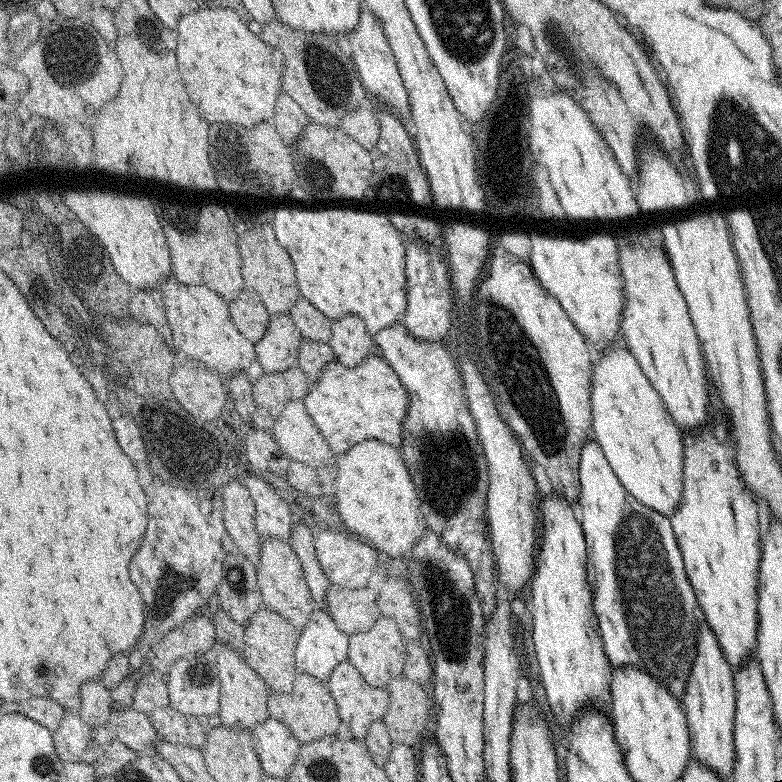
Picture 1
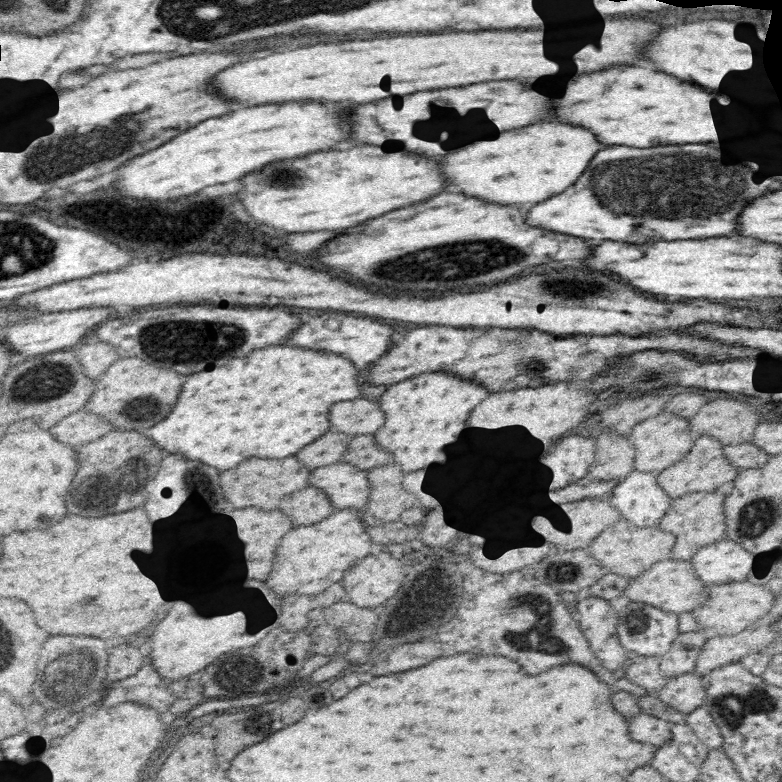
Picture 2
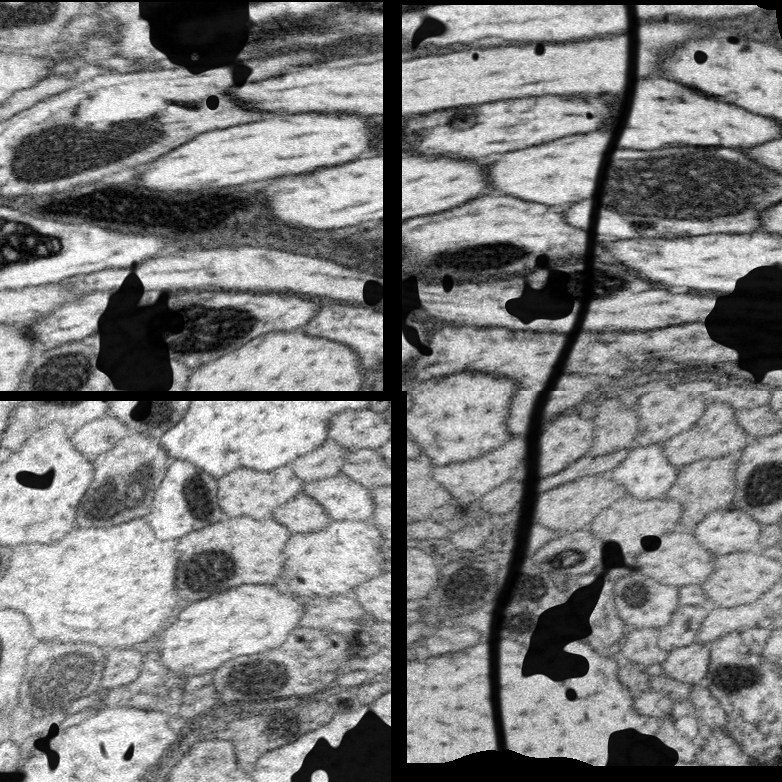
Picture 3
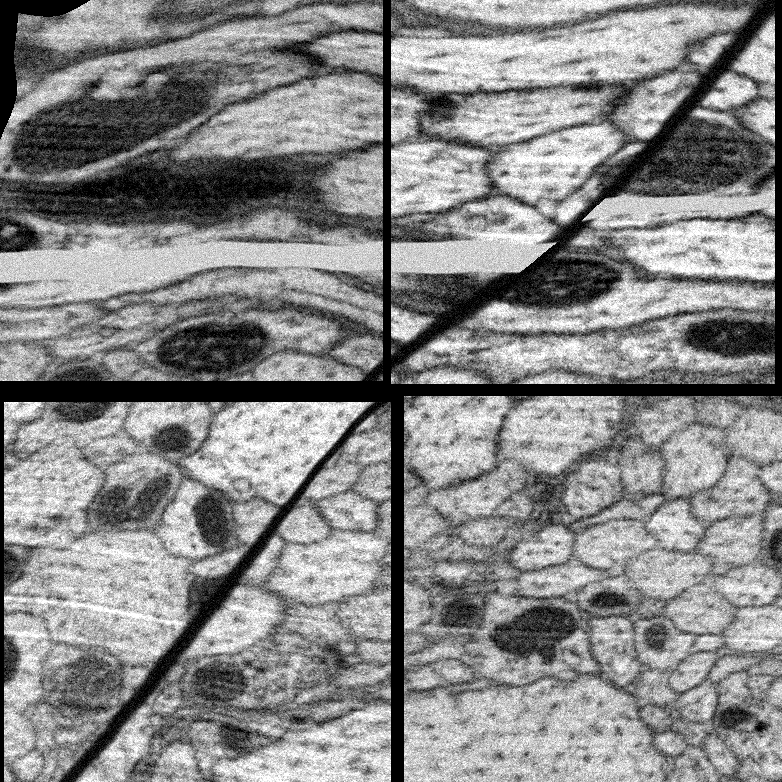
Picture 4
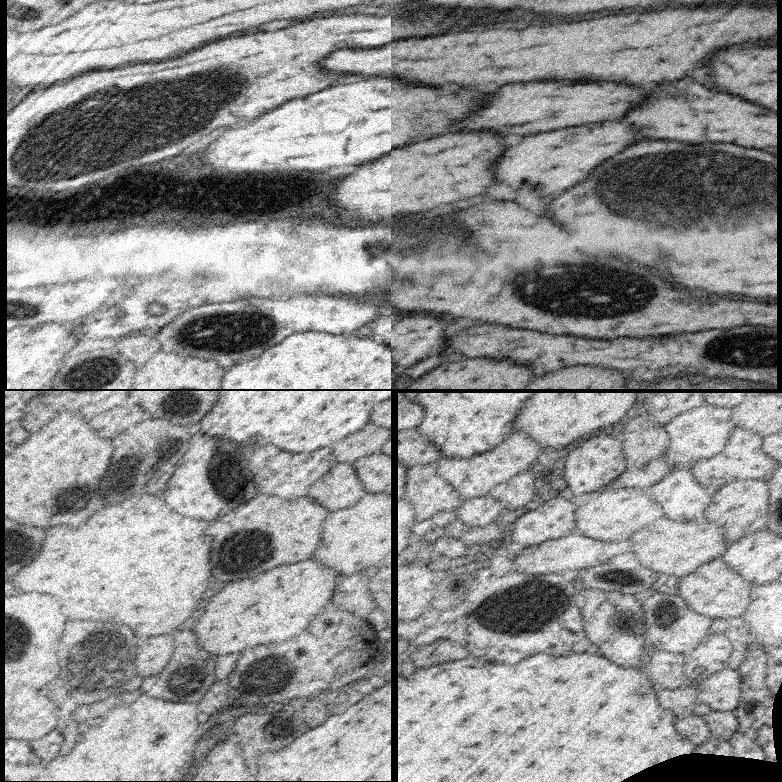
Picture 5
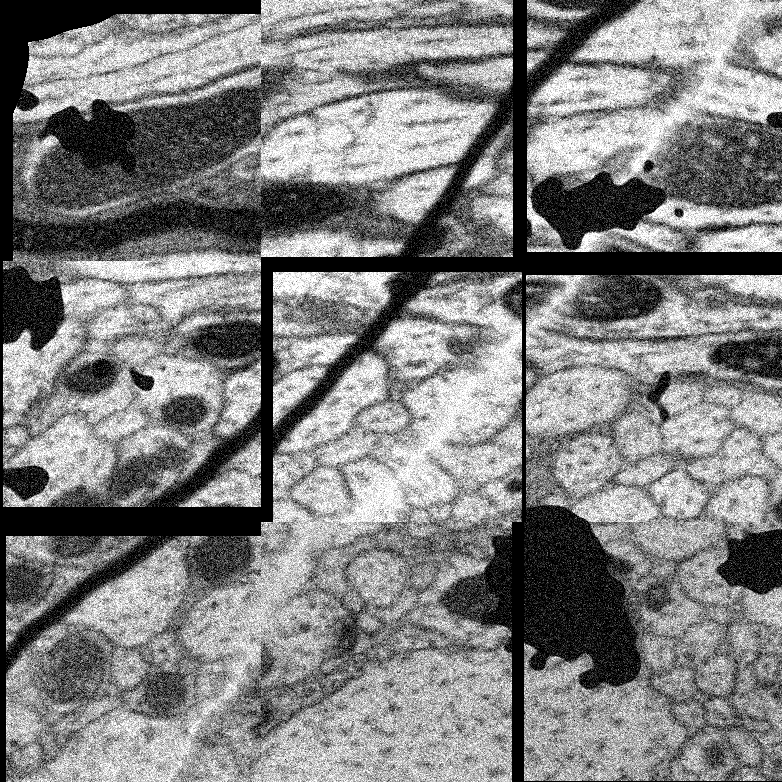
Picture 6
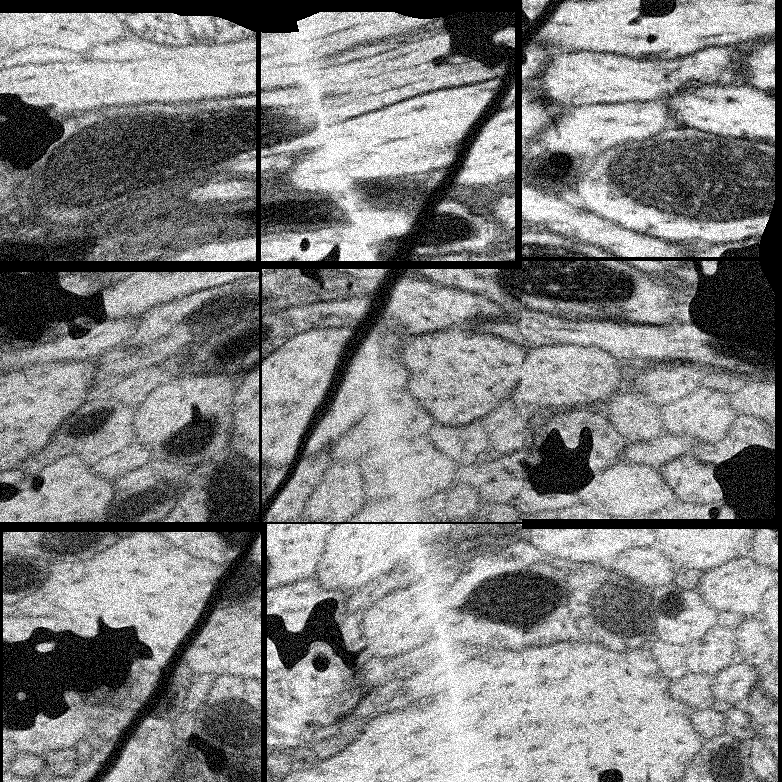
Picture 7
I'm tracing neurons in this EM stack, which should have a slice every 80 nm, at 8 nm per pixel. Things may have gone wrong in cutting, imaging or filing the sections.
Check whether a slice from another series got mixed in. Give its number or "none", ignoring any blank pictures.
none

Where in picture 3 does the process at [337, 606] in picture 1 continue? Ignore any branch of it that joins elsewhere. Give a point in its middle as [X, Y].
[616, 432]

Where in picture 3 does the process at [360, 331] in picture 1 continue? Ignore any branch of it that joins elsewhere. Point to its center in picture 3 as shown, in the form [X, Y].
[351, 429]

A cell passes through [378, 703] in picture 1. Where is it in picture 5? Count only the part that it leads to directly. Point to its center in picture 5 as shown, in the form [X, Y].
[743, 458]

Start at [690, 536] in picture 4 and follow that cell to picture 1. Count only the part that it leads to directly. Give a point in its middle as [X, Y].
[321, 646]

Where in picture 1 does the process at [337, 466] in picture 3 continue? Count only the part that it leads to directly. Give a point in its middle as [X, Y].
[311, 326]

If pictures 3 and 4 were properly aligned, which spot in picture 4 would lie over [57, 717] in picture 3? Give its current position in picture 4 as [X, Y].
[76, 729]

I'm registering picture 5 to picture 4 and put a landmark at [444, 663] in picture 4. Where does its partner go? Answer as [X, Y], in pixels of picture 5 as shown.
[438, 641]

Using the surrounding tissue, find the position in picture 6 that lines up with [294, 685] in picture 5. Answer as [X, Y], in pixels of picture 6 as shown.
[265, 670]

